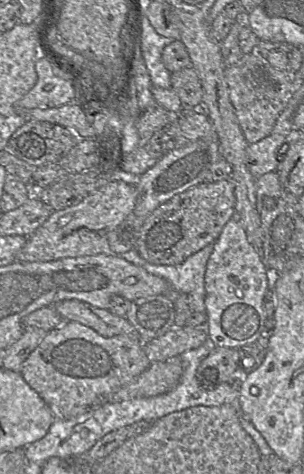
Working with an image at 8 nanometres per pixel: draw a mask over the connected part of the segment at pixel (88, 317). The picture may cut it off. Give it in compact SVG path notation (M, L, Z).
M63 300L53 305L64 321L73 321L88 326L105 337L137 335L134 326L126 317L112 314L79 300Z

